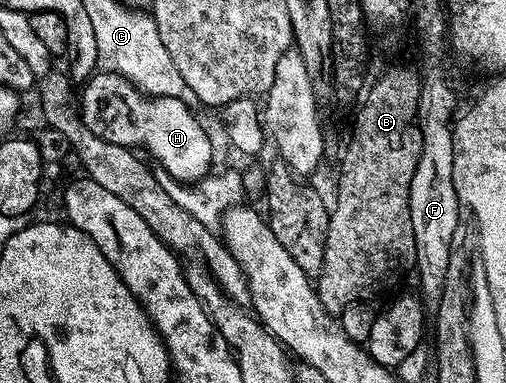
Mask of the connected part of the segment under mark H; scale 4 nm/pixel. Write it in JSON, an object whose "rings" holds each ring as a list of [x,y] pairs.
{"rings":[[[132,81],[123,84],[123,145],[138,147],[148,153],[148,158],[155,157],[154,164],[164,173],[168,173],[174,181],[194,183],[212,172],[211,137],[203,130],[203,125],[191,114],[183,97],[149,97],[142,93]]]}

